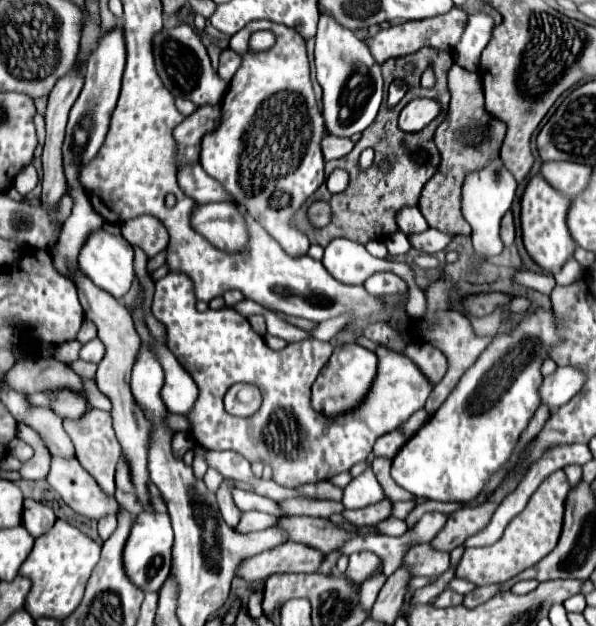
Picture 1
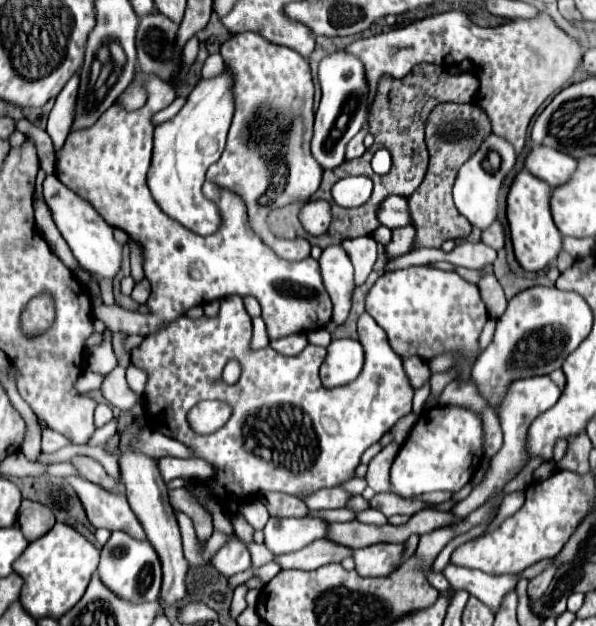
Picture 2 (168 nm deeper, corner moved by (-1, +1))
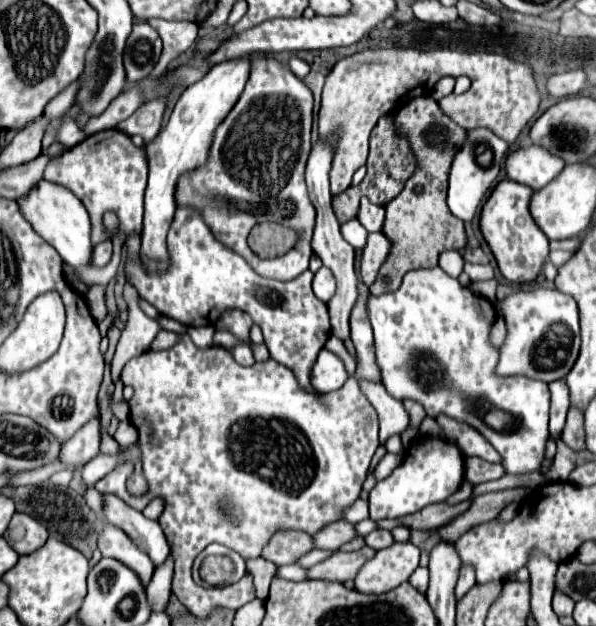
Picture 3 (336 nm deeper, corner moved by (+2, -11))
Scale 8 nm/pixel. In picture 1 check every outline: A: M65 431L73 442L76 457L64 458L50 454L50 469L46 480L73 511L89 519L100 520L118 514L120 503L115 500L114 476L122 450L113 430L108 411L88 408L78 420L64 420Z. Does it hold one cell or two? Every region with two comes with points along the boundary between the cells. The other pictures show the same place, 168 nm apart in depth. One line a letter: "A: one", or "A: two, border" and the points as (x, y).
A: two, border (76, 457), (80, 465), (96, 484), (113, 498)

